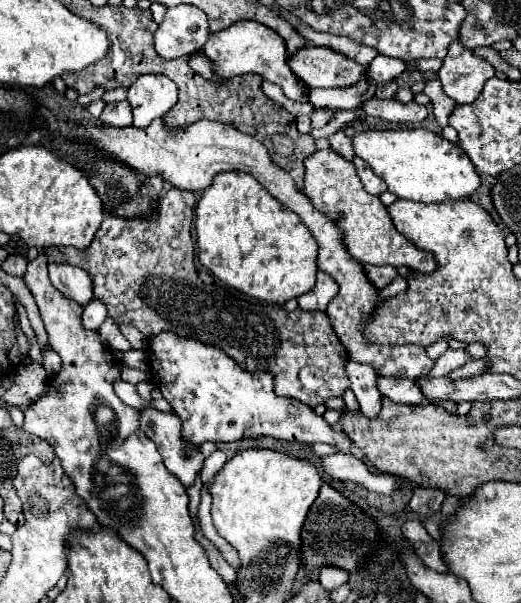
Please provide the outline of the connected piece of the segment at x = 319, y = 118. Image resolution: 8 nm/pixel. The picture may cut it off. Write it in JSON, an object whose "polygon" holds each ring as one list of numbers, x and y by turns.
{"polygon":[[315,110,311,116,313,128,323,128,333,118,333,114,335,114,335,110]]}

